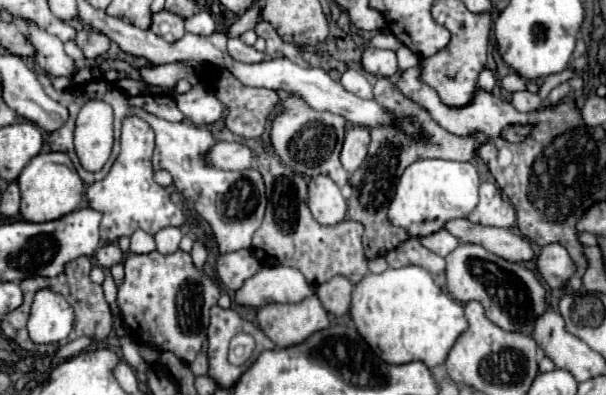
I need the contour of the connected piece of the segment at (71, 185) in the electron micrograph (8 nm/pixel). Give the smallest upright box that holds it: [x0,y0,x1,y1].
[16,152,84,222]

